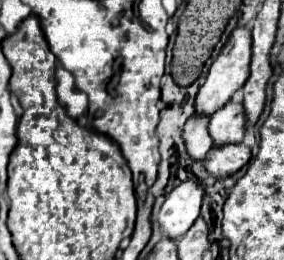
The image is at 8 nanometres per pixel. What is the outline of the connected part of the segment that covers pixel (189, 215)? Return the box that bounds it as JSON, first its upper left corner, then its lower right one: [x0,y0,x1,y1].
[158,181,204,241]

